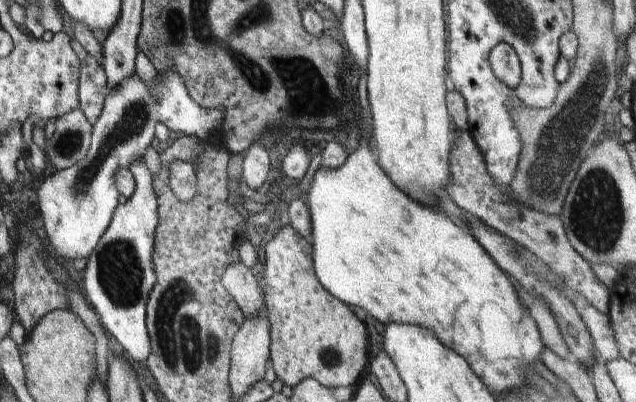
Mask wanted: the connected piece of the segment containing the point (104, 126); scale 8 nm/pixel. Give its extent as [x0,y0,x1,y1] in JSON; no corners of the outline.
[36,72,224,260]

